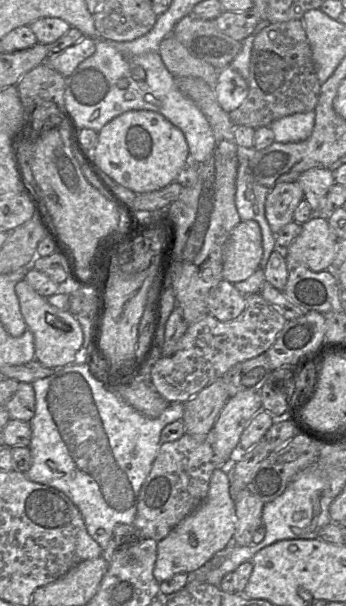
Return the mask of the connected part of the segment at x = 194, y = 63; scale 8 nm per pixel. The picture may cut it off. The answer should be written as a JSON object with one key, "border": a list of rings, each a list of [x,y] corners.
{"border":[[[173,35],[160,43],[158,54],[174,78],[199,78],[214,90],[219,71],[209,63],[193,57]]]}

